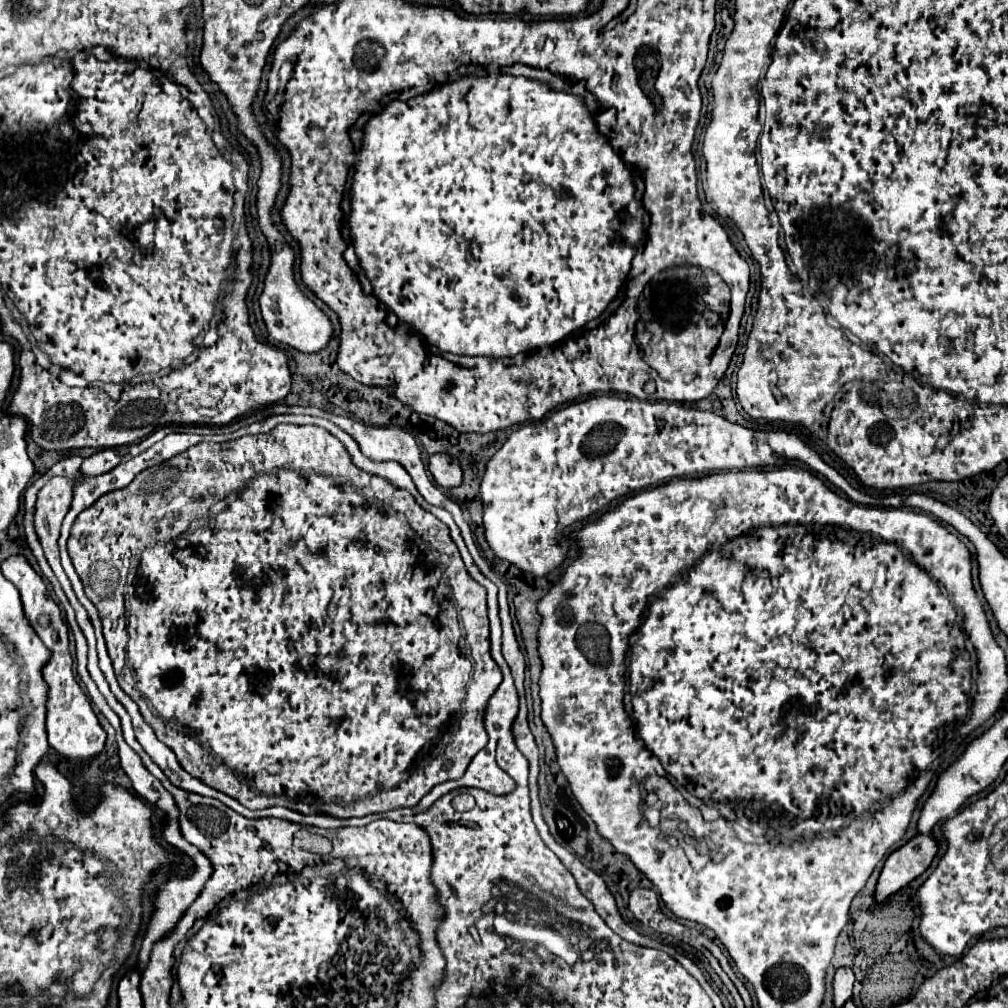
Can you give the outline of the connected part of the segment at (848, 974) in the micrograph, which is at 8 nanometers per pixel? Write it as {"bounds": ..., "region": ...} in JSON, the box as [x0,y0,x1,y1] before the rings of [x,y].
{"bounds":[832,967,854,1007],"region":[[[840,967],[834,973],[832,981],[832,993],[834,993],[834,1007],[842,1007],[852,997],[852,985],[854,985],[854,973],[850,967]]]}

